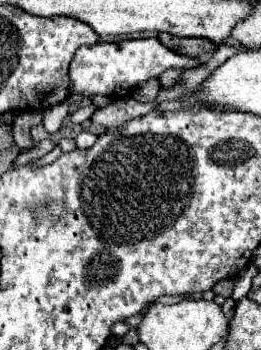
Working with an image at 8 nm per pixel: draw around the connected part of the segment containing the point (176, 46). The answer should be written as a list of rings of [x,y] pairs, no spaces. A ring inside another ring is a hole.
[[[160,33],[158,39],[172,51],[180,53],[180,55],[188,55],[188,57],[200,57],[202,53],[210,53],[216,49],[216,45],[208,39],[180,39],[180,37],[172,37],[168,33]]]

